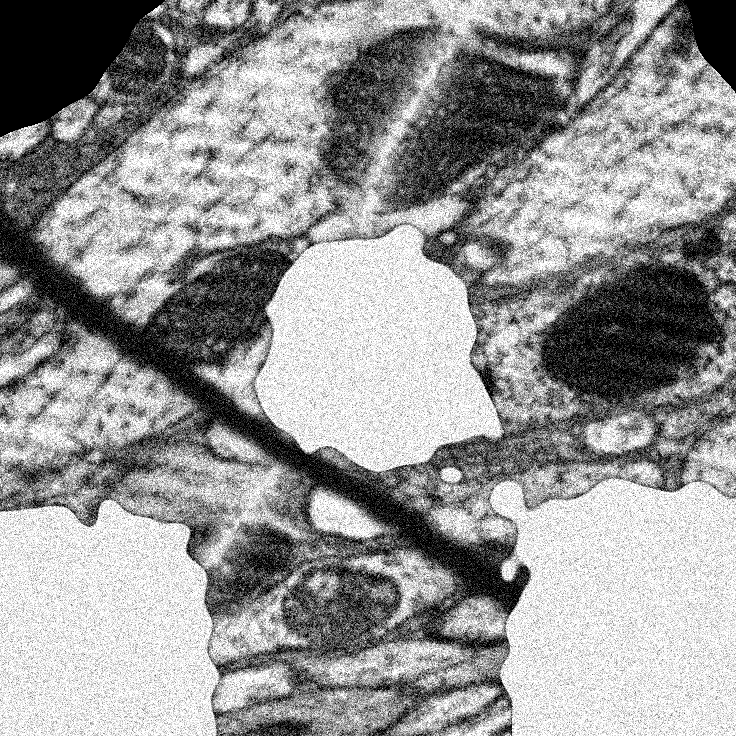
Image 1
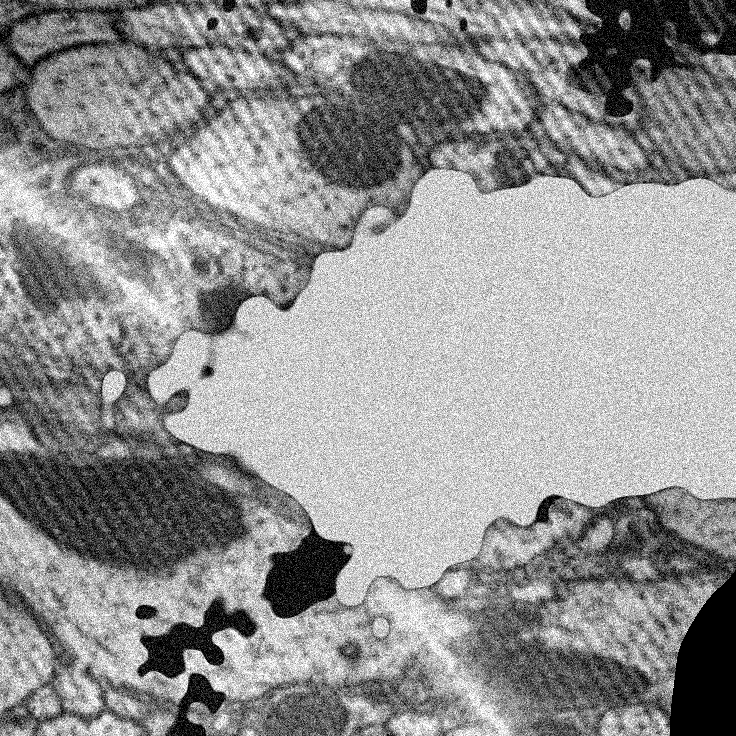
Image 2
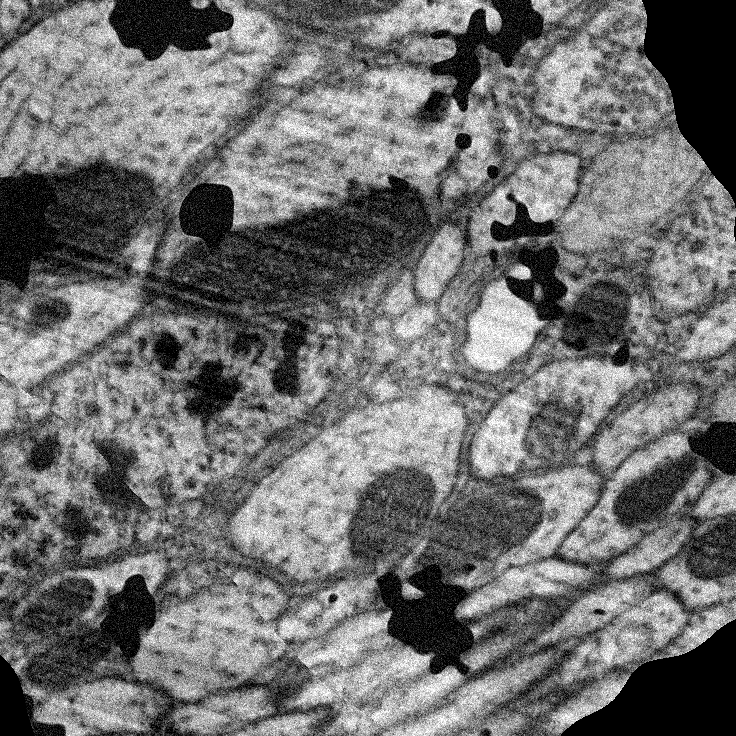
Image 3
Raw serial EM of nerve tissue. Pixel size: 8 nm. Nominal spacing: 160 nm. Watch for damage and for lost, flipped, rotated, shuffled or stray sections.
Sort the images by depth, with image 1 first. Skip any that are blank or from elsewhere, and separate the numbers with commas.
1, 2, 3

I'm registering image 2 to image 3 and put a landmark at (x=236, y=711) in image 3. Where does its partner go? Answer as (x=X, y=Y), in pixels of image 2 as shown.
(x=133, y=26)

